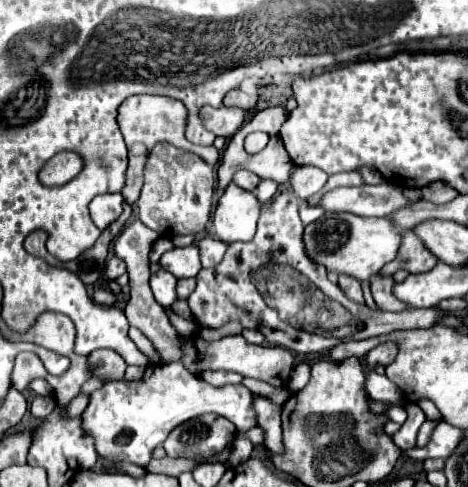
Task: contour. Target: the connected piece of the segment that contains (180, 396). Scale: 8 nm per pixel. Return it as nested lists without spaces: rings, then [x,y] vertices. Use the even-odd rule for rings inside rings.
[[[161,363],[149,365],[139,381],[109,381],[91,393],[89,405],[83,411],[83,427],[95,437],[95,449],[103,459],[147,467],[153,459],[155,447],[163,445],[177,425],[193,417],[217,413],[233,421],[239,433],[253,429],[257,425],[253,399],[255,395],[243,385],[211,387],[189,373],[183,363]]]

